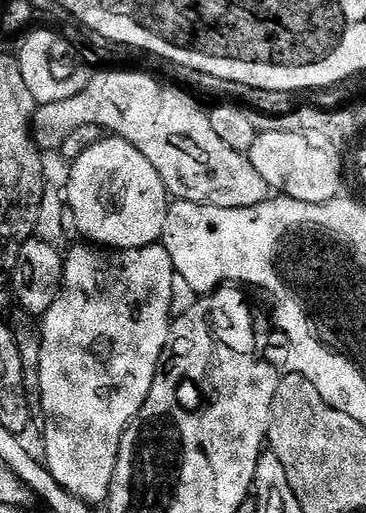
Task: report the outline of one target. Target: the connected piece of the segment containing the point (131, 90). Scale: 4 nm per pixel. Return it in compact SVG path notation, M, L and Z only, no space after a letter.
M108 68L105 74L93 73L89 77L86 88L70 100L54 100L54 104L37 105L36 115L32 117L32 139L41 152L58 152L67 137L78 128L87 125L99 126L109 135L125 138L150 164L154 164L154 172L162 176L162 184L168 189L173 199L182 202L202 202L206 206L218 208L250 208L254 204L267 202L270 191L266 180L255 170L247 153L230 148L225 144L218 132L214 132L214 124L208 119L209 111L203 110L187 89L175 85L163 86L156 78L148 74L135 74L132 68Z

